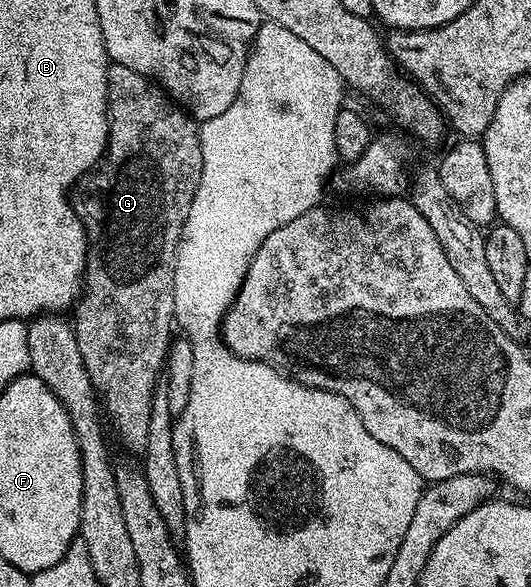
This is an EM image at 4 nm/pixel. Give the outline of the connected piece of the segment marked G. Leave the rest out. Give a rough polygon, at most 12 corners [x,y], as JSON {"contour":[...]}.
{"contour":[[107,68],[87,233],[81,360],[129,449],[176,325],[200,123]]}

